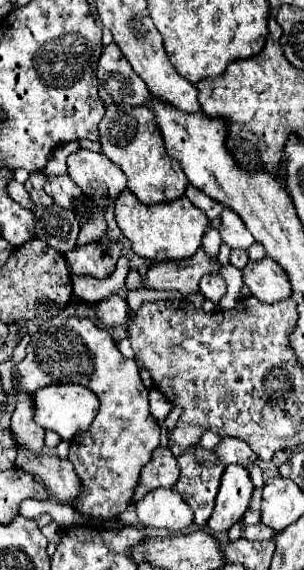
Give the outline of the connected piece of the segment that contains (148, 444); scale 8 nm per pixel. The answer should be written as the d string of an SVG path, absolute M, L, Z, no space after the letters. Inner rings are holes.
M64 315L64 319L46 319L46 323L38 323L32 339L26 359L16 367L26 391L38 391L38 387L54 383L80 383L100 397L96 419L70 447L68 459L82 483L82 495L78 495L72 507L88 517L118 517L132 501L140 469L160 443L160 427L148 411L148 389L142 385L138 365L122 357L108 329L88 317Z

